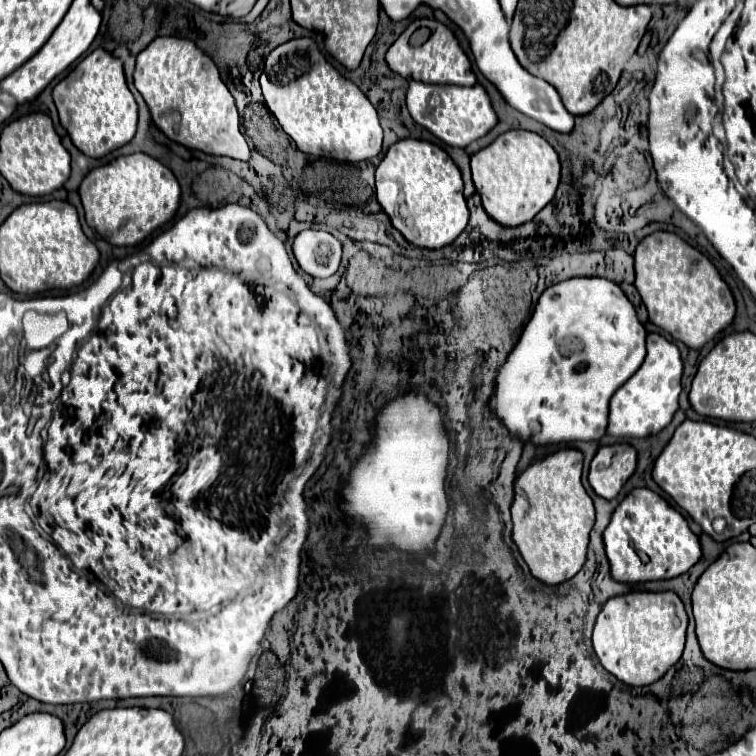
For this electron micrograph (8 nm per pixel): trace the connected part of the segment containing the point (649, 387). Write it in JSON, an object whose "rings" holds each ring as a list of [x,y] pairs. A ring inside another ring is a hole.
{"rings":[[[649,334],[647,356],[641,368],[611,398],[607,434],[615,438],[645,438],[663,430],[679,408],[677,398],[681,392],[681,372],[683,364],[677,346],[659,334]]]}

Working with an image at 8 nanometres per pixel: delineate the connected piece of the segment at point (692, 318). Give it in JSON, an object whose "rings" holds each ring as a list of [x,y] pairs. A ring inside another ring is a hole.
{"rings":[[[653,232],[639,242],[635,250],[635,288],[647,306],[649,320],[689,348],[705,346],[735,316],[733,294],[715,266],[671,232]]]}

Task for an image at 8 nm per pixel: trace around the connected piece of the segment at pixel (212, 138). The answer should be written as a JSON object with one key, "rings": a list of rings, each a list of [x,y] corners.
{"rings":[[[157,36],[137,56],[135,88],[149,106],[155,126],[173,142],[213,156],[249,160],[249,146],[239,130],[235,98],[223,84],[213,60],[195,42],[177,36]]]}

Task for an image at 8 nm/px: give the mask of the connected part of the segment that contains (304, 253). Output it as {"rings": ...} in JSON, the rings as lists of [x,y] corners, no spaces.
{"rings":[[[303,230],[295,236],[293,254],[303,272],[313,278],[329,278],[341,262],[341,242],[323,230]]]}

